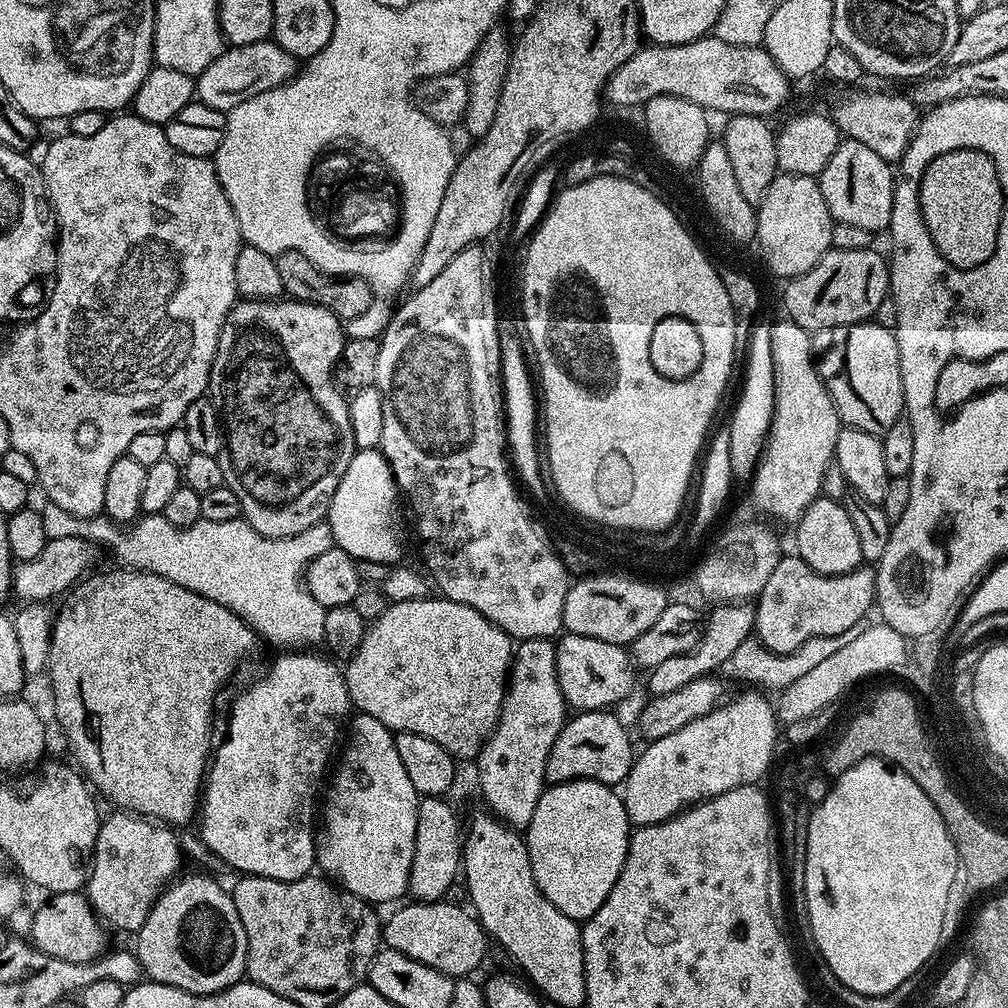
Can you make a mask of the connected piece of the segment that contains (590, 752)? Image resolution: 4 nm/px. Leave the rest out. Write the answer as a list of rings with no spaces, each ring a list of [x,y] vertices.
[[[612,710],[577,711],[565,723],[558,738],[554,738],[554,746],[550,746],[550,758],[546,758],[544,779],[549,785],[565,784],[571,780],[593,780],[609,786],[623,785],[632,769],[634,751],[623,722],[614,713]]]

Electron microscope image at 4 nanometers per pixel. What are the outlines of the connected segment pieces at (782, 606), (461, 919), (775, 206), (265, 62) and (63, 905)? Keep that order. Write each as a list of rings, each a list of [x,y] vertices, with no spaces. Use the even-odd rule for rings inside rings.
[[[784,554],[755,601],[754,636],[771,652],[785,656],[796,652],[812,638],[850,630],[858,618],[873,611],[875,602],[876,574],[871,567],[861,566],[841,576],[823,576],[806,566],[801,556]]]
[[[408,902],[405,908],[400,908],[389,920],[385,919],[382,924],[382,940],[385,945],[402,954],[406,958],[414,958],[434,970],[453,978],[468,978],[473,975],[472,971],[484,960],[484,951],[490,945],[489,937],[480,921],[467,907],[447,902]]]
[[[780,174],[758,206],[755,243],[760,244],[764,264],[774,275],[783,278],[801,276],[832,247],[833,223],[817,177]]]
[[[271,39],[254,42],[250,46],[232,46],[225,50],[200,76],[194,80],[194,96],[199,103],[225,114],[239,106],[246,98],[274,90],[287,84],[298,71],[298,63],[291,51],[281,48]]]
[[[83,891],[55,893],[32,916],[33,941],[31,940],[31,943],[34,945],[35,951],[45,952],[47,956],[53,956],[54,958],[62,958],[66,962],[85,964],[91,960],[99,960],[106,952],[104,943],[108,940],[107,934],[109,935],[105,925],[102,923],[100,917],[92,911],[92,903]]]

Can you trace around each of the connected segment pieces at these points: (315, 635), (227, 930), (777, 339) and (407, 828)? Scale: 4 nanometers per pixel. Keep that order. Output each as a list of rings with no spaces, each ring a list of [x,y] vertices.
[[[39,498],[40,500],[33,499],[31,501],[30,507],[34,511],[36,511],[38,514],[42,514],[42,527],[46,529],[46,538],[48,540],[53,540],[54,538],[82,538],[83,540],[91,540],[93,544],[96,545],[97,549],[103,550],[104,548],[106,551],[109,552],[110,555],[113,556],[114,559],[117,560],[118,563],[117,565],[123,566],[125,569],[134,571],[134,572],[149,572],[150,574],[158,574],[158,578],[166,578],[166,582],[174,582],[178,586],[186,586],[186,590],[194,590],[194,594],[202,594],[202,598],[210,598],[210,602],[218,602],[218,606],[226,606],[226,610],[230,610],[234,614],[238,616],[238,618],[242,618],[242,622],[246,622],[248,625],[251,626],[251,628],[256,631],[257,637],[261,641],[264,640],[269,640],[270,643],[272,644],[277,644],[277,649],[280,650],[308,650],[311,649],[313,646],[320,646],[323,645],[324,643],[324,631],[326,630],[326,610],[324,609],[321,604],[318,602],[314,602],[314,598],[312,597],[311,594],[308,593],[308,586],[304,582],[304,569],[308,567],[308,565],[312,564],[314,562],[314,558],[318,558],[318,554],[326,554],[326,550],[330,550],[334,546],[334,541],[332,538],[332,527],[328,525],[326,522],[321,522],[319,524],[315,524],[314,526],[308,527],[307,530],[302,530],[302,534],[294,534],[293,536],[287,536],[286,538],[270,538],[269,536],[263,536],[262,534],[258,534],[258,530],[254,530],[249,526],[248,521],[243,519],[243,518],[237,518],[234,520],[227,520],[226,522],[210,522],[209,520],[206,519],[200,519],[198,522],[194,522],[190,526],[186,528],[179,528],[178,526],[170,526],[170,522],[166,522],[166,518],[163,516],[163,514],[144,514],[139,517],[133,523],[131,526],[124,527],[116,523],[116,521],[111,520],[108,516],[105,516],[103,514],[99,516],[91,516],[90,518],[78,518],[77,516],[74,516],[72,514],[66,514],[66,510],[62,510],[60,506],[54,506],[54,502],[50,502],[46,498]]]
[[[192,872],[189,876],[181,875],[165,888],[163,894],[156,899],[156,905],[150,910],[146,922],[142,922],[140,931],[135,933],[134,951],[140,963],[141,973],[153,984],[165,984],[174,986],[178,990],[186,990],[190,994],[199,996],[213,996],[216,992],[226,990],[232,984],[239,984],[246,976],[246,930],[242,930],[242,918],[238,918],[238,910],[234,910],[231,891],[223,888],[212,876],[203,876],[200,872]]]
[[[787,318],[777,319],[770,330],[770,351],[773,355],[774,376],[773,416],[755,475],[750,480],[752,504],[758,511],[792,526],[821,495],[824,475],[836,455],[836,443],[842,425],[834,402],[822,382],[820,371],[816,369],[809,329]]]
[[[365,712],[353,715],[350,728],[351,724],[352,733],[348,736],[344,757],[340,765],[339,760],[335,765],[336,777],[332,785],[330,780],[322,800],[322,838],[316,842],[316,862],[327,879],[369,904],[381,906],[398,899],[400,895],[403,897],[408,891],[410,866],[414,862],[418,794],[406,774],[406,766],[402,766],[402,758],[398,758],[398,746],[392,729],[382,726],[378,718],[370,718],[370,714]]]

